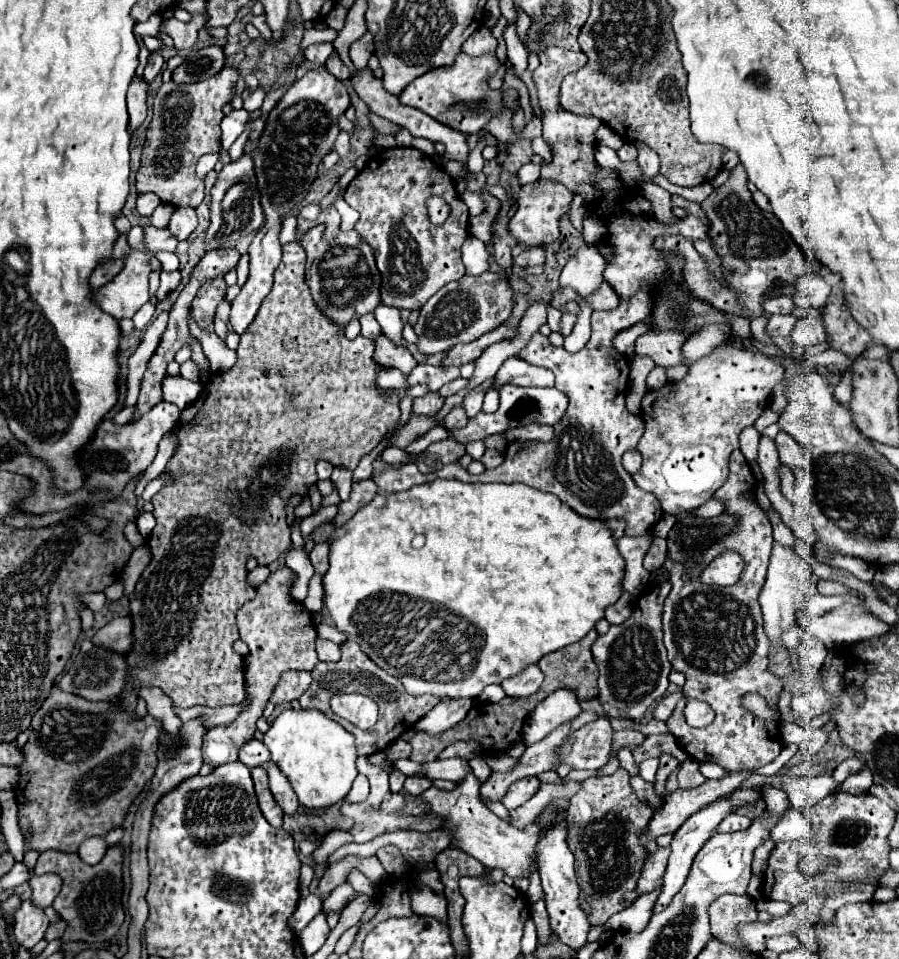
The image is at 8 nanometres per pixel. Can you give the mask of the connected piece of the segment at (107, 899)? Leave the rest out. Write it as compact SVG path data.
M119 845L107 849L103 861L99 861L97 865L85 865L81 859L73 857L71 853L45 851L39 855L33 873L45 875L51 871L59 875L63 881L61 891L53 901L53 907L57 909L61 919L67 923L67 929L61 941L101 943L101 941L109 941L119 931L125 917L123 905L121 905L121 891L123 891L121 861L123 861L123 853Z

